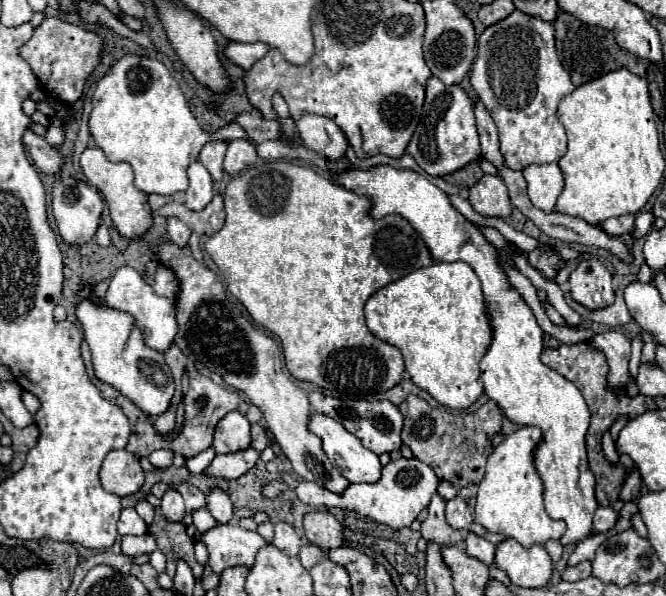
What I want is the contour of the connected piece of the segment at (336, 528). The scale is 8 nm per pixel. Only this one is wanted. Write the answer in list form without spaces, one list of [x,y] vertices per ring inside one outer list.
[[[312,511],[304,517],[304,531],[310,543],[328,551],[340,547],[344,543],[342,525],[328,511]]]

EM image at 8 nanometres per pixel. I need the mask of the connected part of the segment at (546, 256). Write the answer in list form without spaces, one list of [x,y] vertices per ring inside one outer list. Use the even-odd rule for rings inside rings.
[[[534,249],[528,253],[528,261],[532,267],[536,267],[546,279],[552,279],[556,275],[556,269],[564,265],[564,261],[552,253],[552,251],[542,251],[542,249]]]

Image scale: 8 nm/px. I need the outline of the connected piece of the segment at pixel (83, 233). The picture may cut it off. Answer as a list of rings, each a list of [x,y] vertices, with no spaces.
[[[74,177],[56,179],[56,183],[52,187],[52,215],[54,215],[60,237],[68,245],[82,247],[96,235],[102,209],[104,209],[104,201],[102,201],[100,193],[96,191],[96,187],[88,185],[86,181],[78,181]]]

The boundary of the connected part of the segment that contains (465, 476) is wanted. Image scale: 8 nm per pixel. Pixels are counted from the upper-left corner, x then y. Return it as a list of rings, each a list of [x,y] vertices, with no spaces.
[[[408,395],[400,403],[400,411],[404,415],[404,445],[412,449],[416,459],[430,465],[440,481],[466,487],[470,483],[478,483],[484,477],[484,465],[492,451],[490,439],[502,427],[502,413],[494,401],[484,403],[474,413],[450,413],[440,407],[430,407],[418,395]]]

